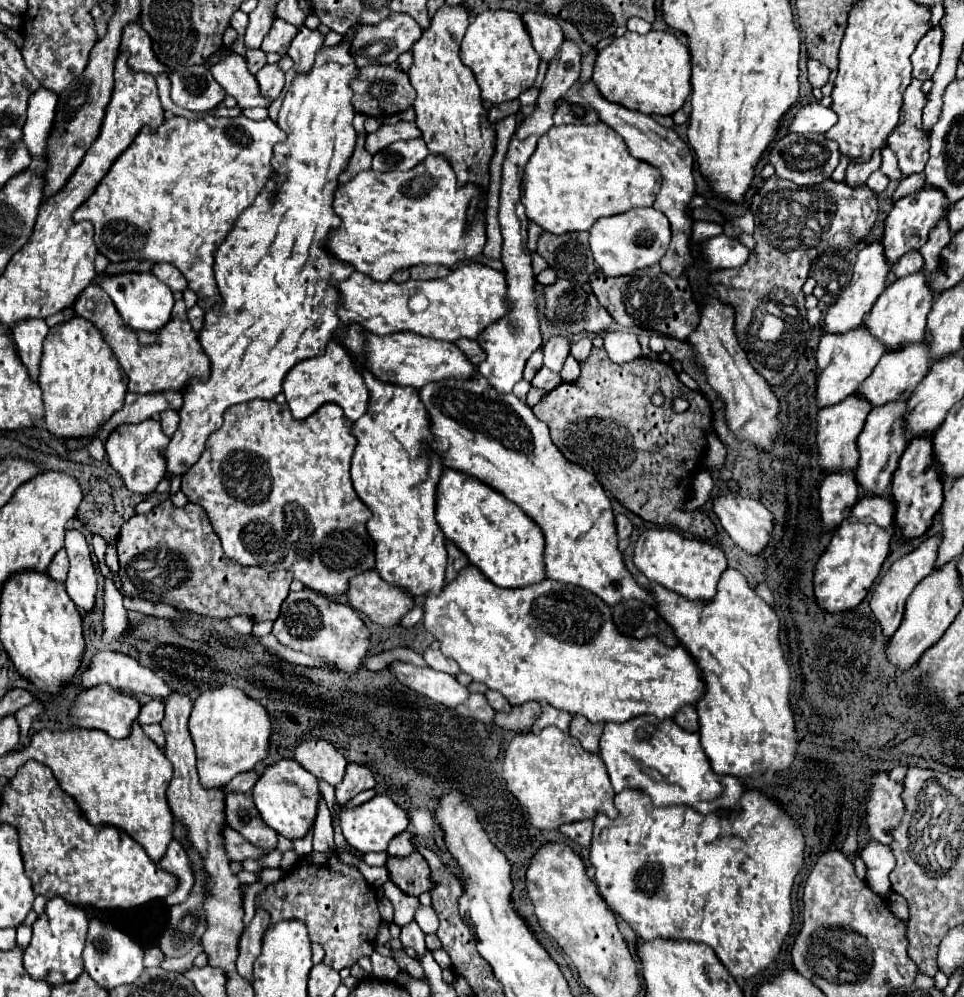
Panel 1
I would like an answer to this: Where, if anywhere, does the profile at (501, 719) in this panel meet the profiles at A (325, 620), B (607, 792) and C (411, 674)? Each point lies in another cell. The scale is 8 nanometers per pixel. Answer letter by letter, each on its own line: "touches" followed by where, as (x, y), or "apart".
A: apart
B: touches (524, 731)
C: apart

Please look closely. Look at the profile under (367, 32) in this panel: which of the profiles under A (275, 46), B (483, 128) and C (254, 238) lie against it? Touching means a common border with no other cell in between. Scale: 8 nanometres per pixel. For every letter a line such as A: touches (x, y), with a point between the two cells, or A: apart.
A: apart
B: touches (416, 40)
C: touches (351, 52)

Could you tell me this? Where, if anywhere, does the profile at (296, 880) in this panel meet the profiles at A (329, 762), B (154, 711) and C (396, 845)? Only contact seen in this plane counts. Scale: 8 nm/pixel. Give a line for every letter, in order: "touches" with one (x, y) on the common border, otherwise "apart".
A: apart
B: apart
C: apart

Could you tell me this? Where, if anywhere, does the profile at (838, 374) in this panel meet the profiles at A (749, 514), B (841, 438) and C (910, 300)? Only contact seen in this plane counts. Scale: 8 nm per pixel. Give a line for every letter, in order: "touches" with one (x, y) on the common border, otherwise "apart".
A: apart
B: touches (839, 401)
C: touches (876, 336)

